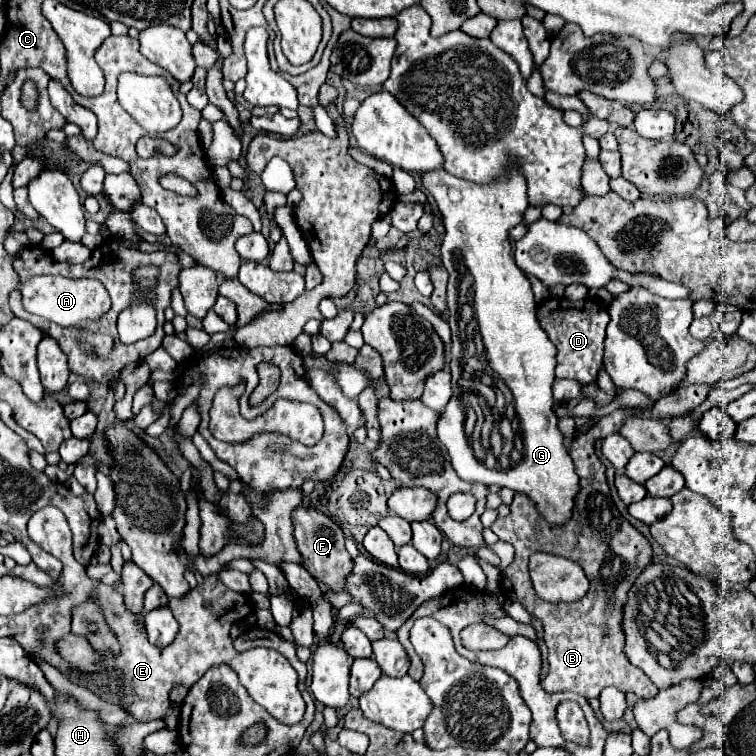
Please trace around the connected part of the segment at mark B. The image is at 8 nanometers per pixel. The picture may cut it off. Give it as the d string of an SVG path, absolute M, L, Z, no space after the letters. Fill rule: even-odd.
M614 414L600 418L588 432L580 434L568 444L582 488L576 498L572 522L568 522L568 526L550 528L536 516L536 510L532 510L532 504L528 498L524 498L524 494L514 494L510 514L506 518L498 518L490 528L500 540L510 542L516 548L514 562L500 570L500 592L506 600L518 600L544 626L550 670L542 680L542 688L546 692L576 692L584 698L598 698L602 688L614 686L624 694L632 692L636 698L650 700L658 694L658 688L648 682L648 676L640 668L632 666L624 654L626 634L622 628L622 618L628 602L628 590L642 574L644 566L652 562L652 546L642 532L638 532L618 512L610 498L604 464L594 452L594 442L610 432L614 432ZM608 422L612 422L610 428ZM534 552L556 554L580 564L590 582L586 596L572 604L548 604L540 600L528 578L528 558Z

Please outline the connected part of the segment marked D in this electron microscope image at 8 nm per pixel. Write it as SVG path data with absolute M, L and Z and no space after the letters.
M548 298L542 302L542 308L538 308L538 322L558 348L556 378L576 378L584 384L596 382L604 354L604 330L608 324L608 308L592 298L584 298L580 302L570 302L566 298Z

